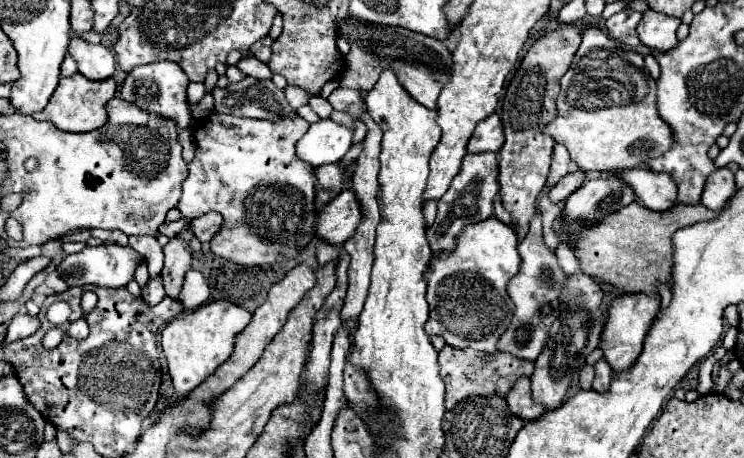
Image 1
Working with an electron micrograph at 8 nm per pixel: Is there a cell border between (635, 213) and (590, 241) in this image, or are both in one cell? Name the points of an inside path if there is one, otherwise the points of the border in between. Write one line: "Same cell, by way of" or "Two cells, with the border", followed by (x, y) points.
Same cell, by way of (602, 238)

